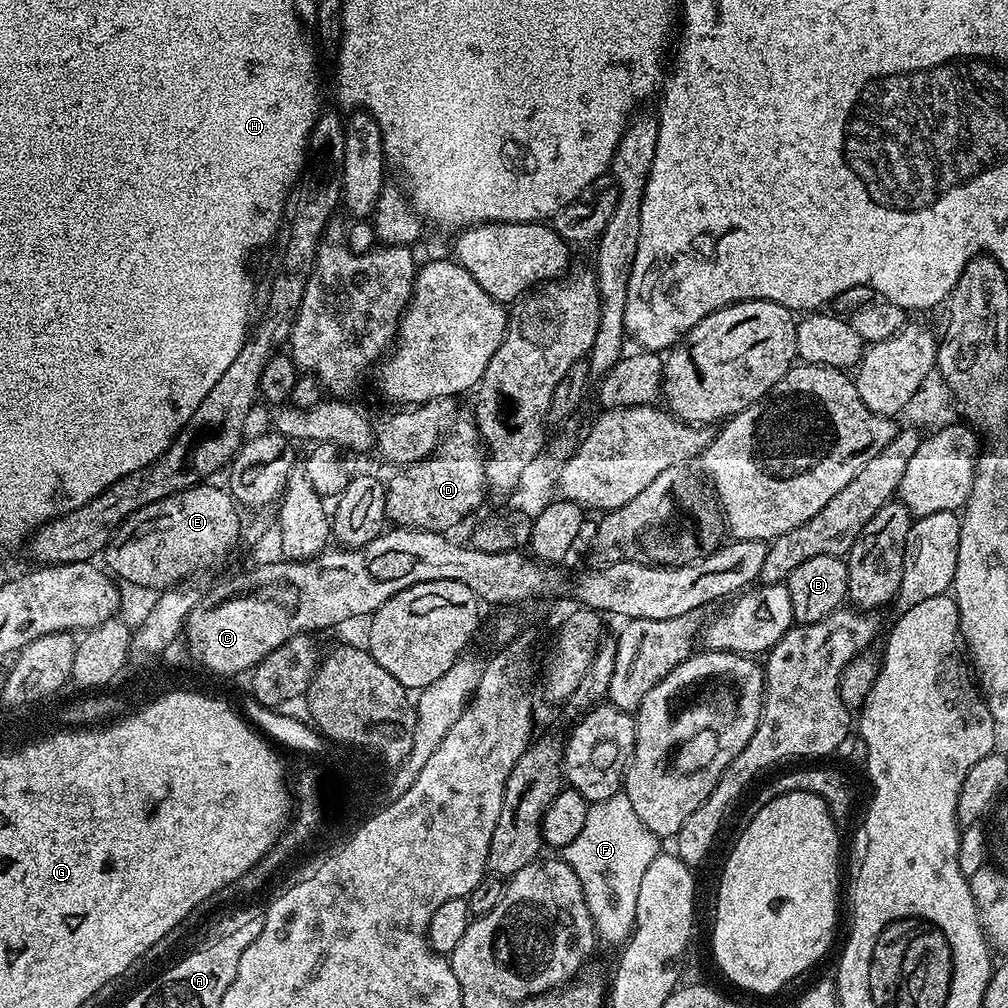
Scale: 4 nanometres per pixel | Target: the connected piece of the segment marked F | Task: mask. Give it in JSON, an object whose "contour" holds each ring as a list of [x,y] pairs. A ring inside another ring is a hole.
{"contour":[[[617,794],[597,800],[589,807],[586,826],[582,826],[578,838],[562,850],[562,859],[575,870],[582,882],[586,906],[590,906],[590,914],[603,943],[605,940],[608,944],[620,946],[632,935],[632,929],[636,927],[638,890],[642,886],[642,877],[646,875],[646,866],[661,855],[660,844],[661,837],[642,826],[642,818],[638,818],[634,806],[630,806],[630,798]]]}

